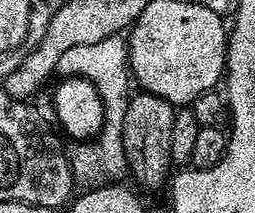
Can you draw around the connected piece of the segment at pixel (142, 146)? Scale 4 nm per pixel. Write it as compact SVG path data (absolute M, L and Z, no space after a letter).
M143 90L137 91L128 101L122 123L122 146L127 160L127 171L144 188L160 188L164 183L164 187L169 183L168 167L172 164L171 148L172 135L176 132L176 112L177 109L168 100Z

